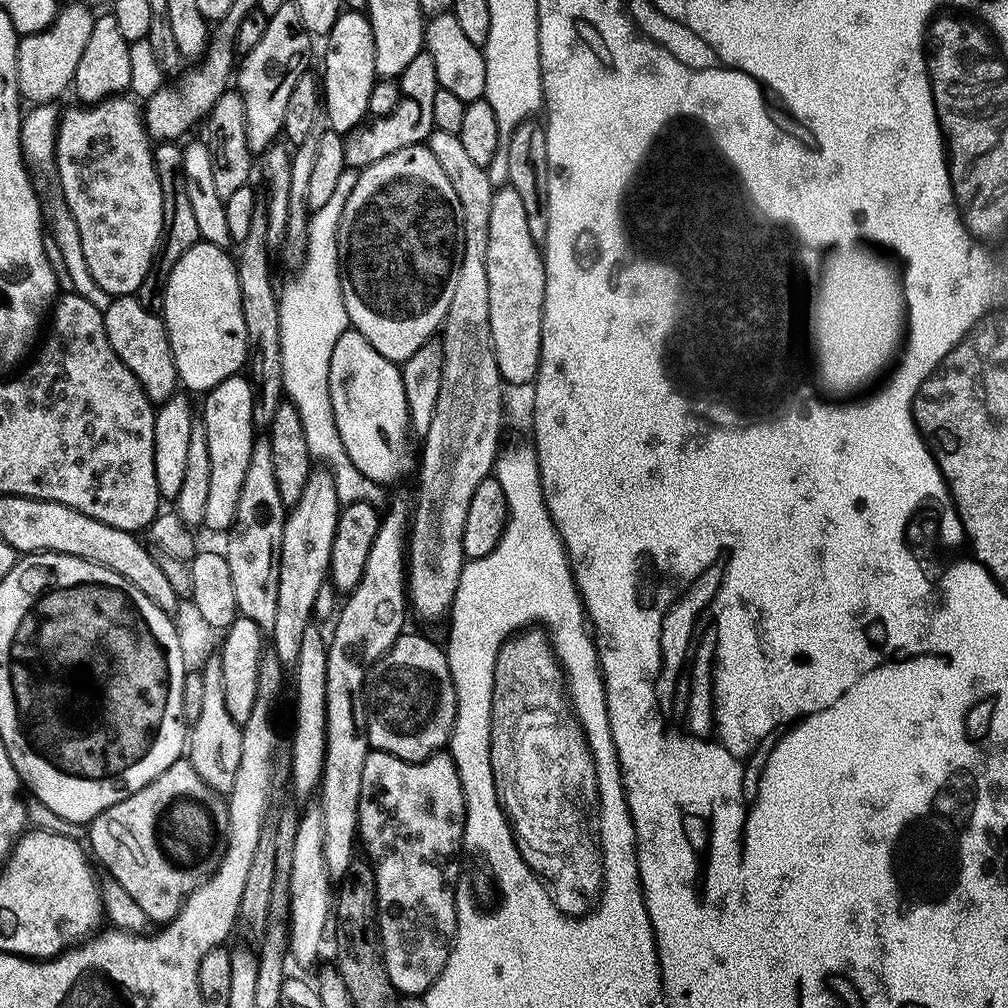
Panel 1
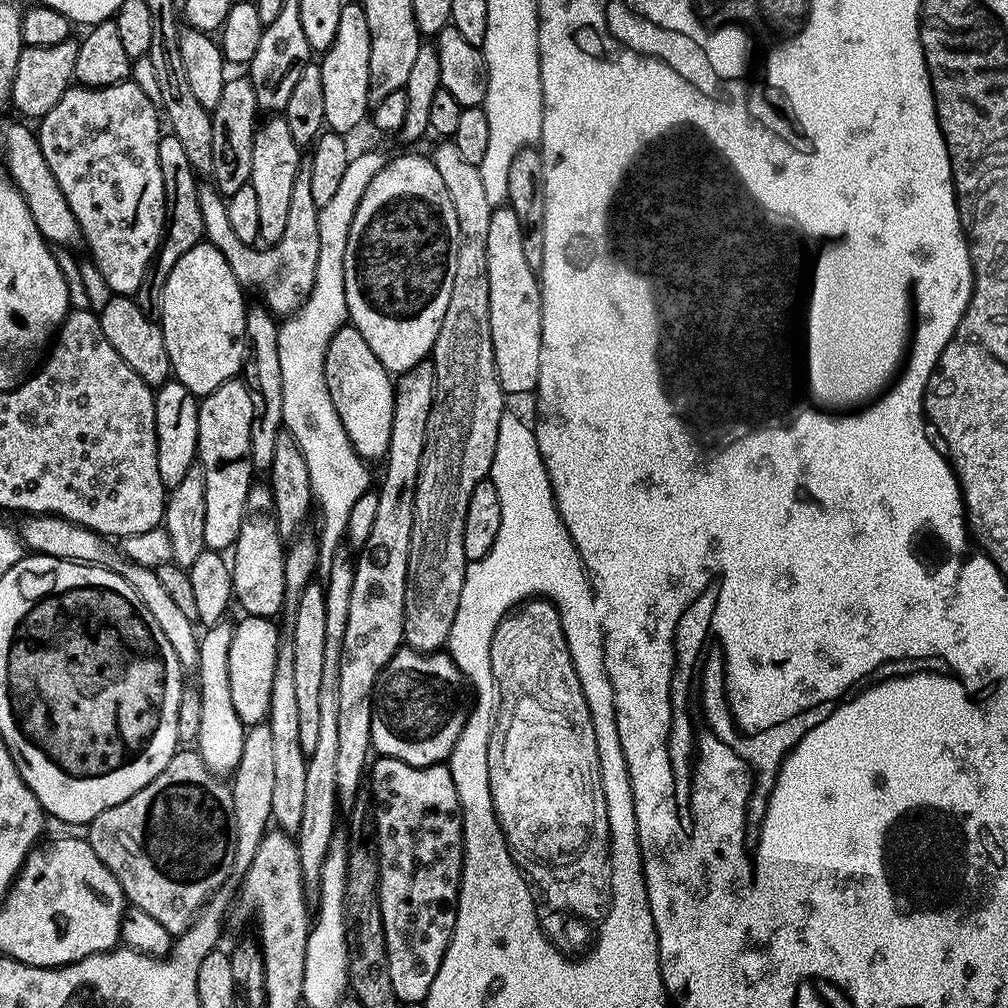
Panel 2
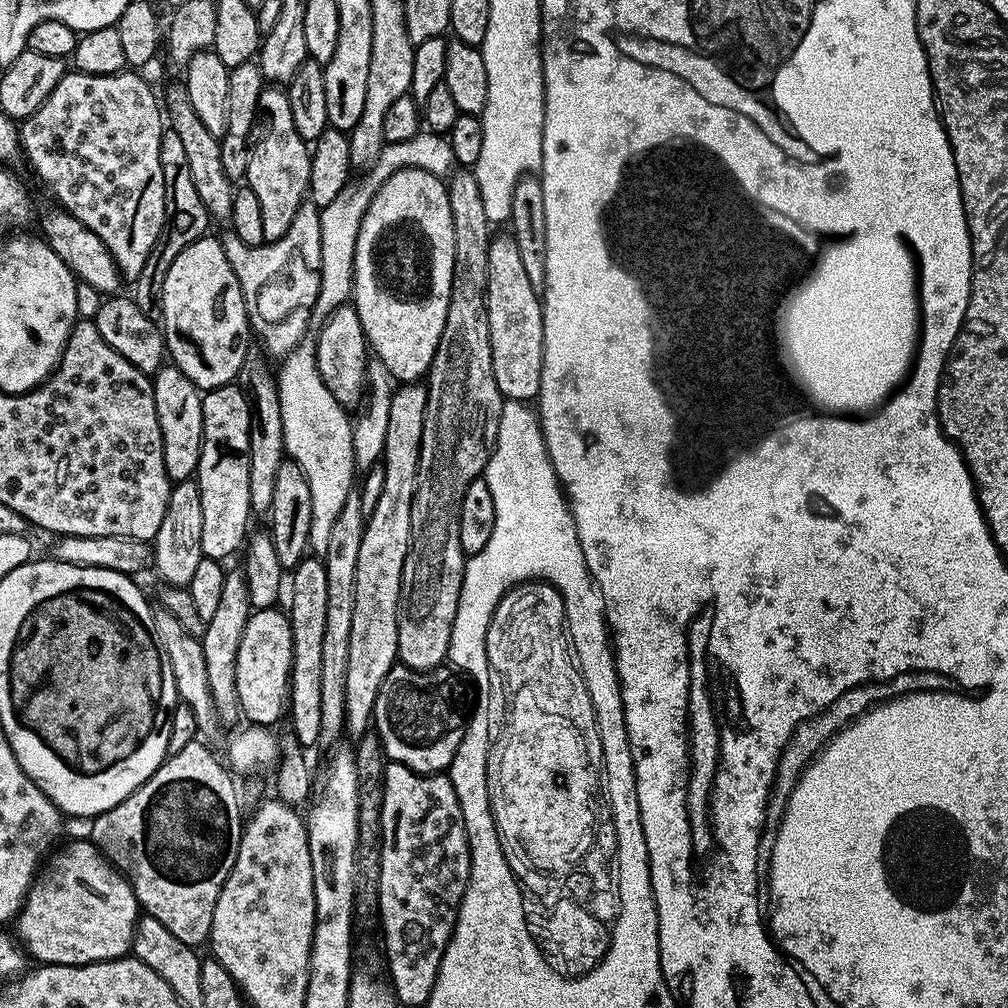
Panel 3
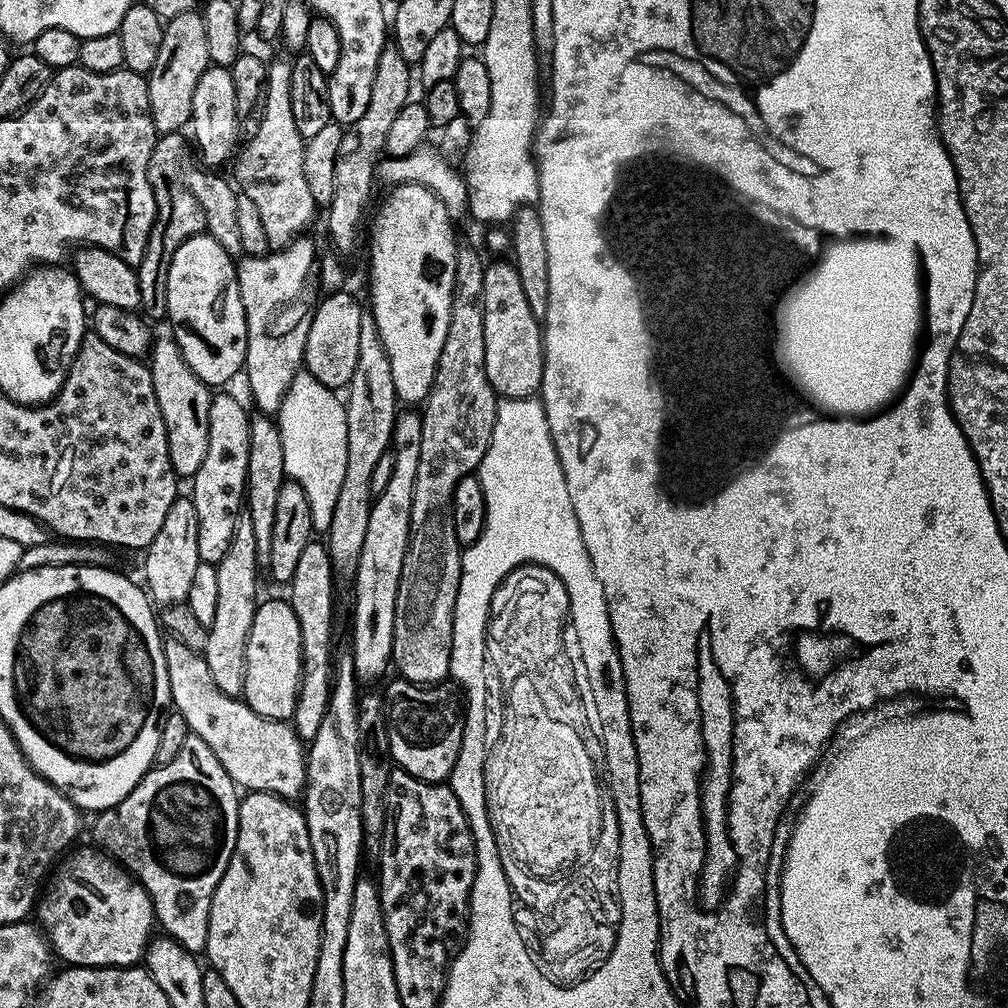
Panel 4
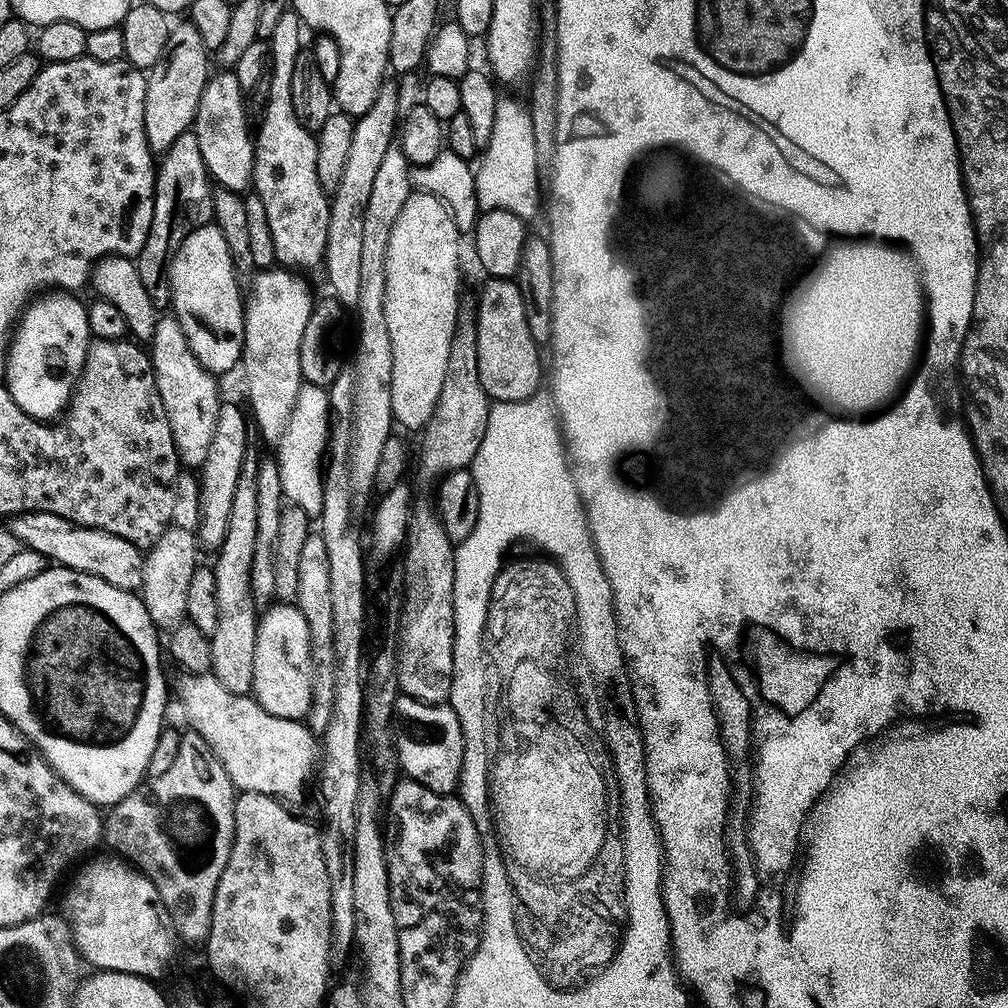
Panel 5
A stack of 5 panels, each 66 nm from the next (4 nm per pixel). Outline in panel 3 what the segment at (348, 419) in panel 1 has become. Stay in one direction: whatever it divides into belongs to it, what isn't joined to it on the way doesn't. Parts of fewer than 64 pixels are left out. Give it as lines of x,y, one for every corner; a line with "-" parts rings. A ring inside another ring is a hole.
347,303
335,308
319,328
320,336
315,337
316,361
318,374
322,374
322,382
326,382
326,390
330,390
330,394
334,394
334,398
342,405
359,405
366,396
370,349
367,340
364,339
362,322
355,307

